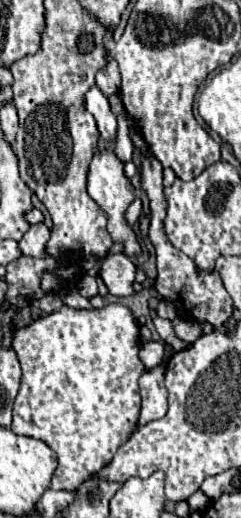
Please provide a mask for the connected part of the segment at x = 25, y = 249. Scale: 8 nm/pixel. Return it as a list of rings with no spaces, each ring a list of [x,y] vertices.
[[[42,222],[42,224],[30,226],[30,230],[22,236],[18,246],[20,246],[22,254],[36,258],[36,256],[44,256],[44,248],[46,248],[48,240],[50,240],[50,228]]]

